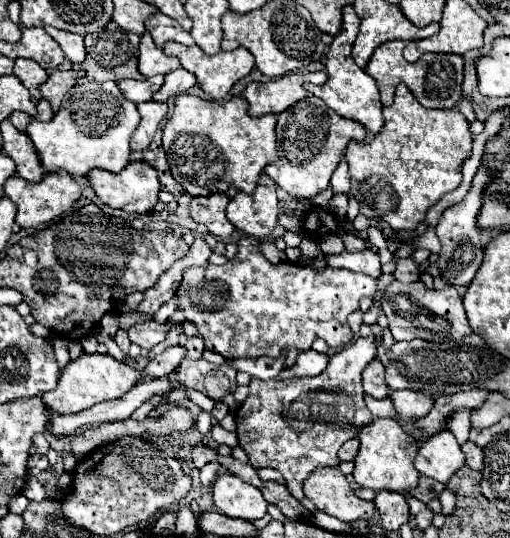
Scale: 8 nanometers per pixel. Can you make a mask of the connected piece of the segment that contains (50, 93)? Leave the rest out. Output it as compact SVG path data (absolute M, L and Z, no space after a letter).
M54 69L48 75L48 81L40 85L40 93L44 99L50 101L52 109L58 111L64 93L68 93L70 87L74 87L76 83L76 71L62 71L62 69Z

